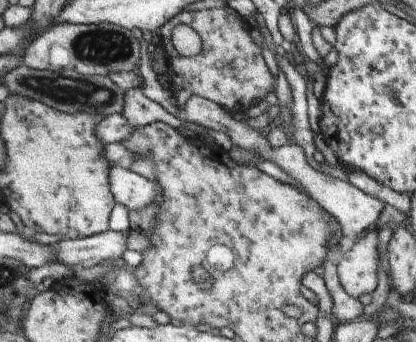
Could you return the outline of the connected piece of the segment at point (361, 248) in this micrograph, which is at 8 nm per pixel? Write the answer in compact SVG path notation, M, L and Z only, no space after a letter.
M374 227L366 229L362 237L356 239L343 252L337 265L337 278L342 289L353 298L358 298L364 294L370 294L376 287L376 267L378 267L378 232Z

